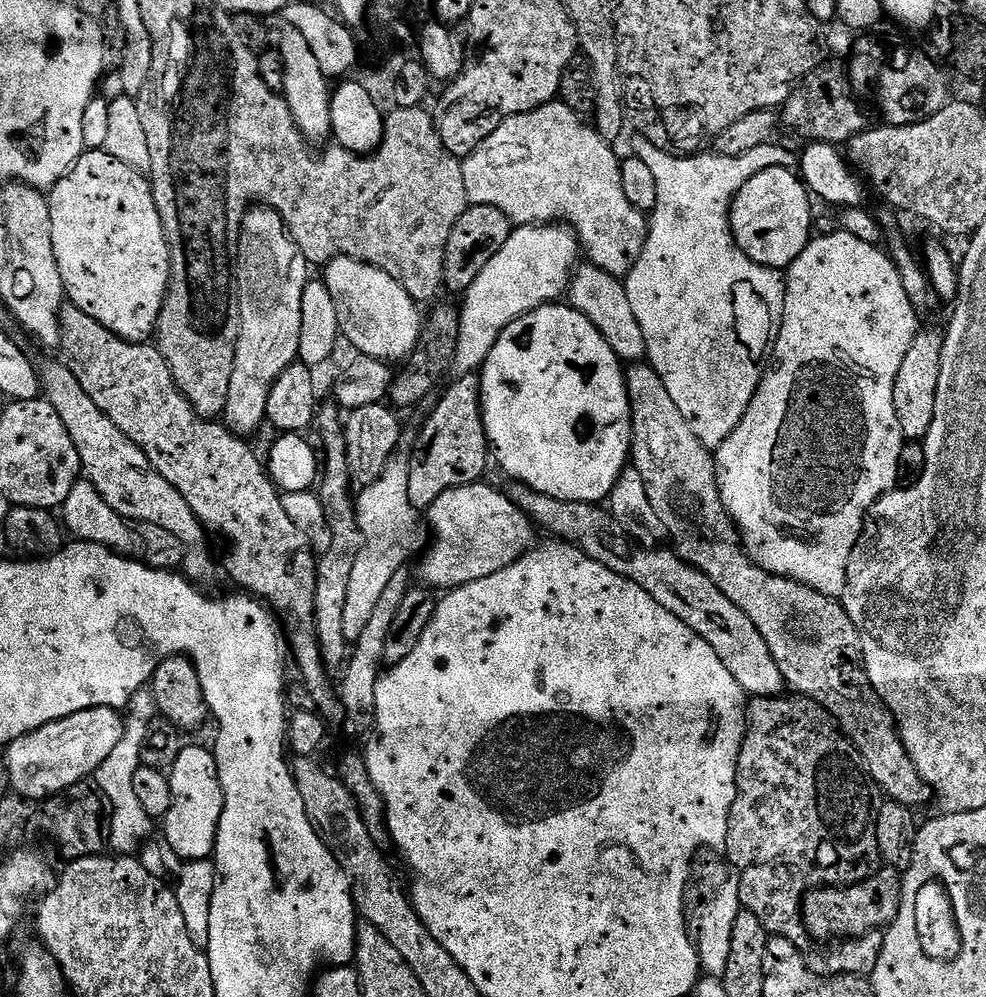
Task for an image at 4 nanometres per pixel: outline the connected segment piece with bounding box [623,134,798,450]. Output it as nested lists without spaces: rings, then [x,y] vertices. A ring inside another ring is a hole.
[[[633,135],[631,155],[635,159],[646,162],[646,166],[654,173],[654,182],[658,185],[658,202],[650,213],[650,227],[648,229],[647,244],[634,270],[630,272],[623,281],[626,290],[626,298],[630,298],[630,306],[634,309],[634,318],[638,318],[638,326],[642,326],[642,338],[646,338],[646,357],[647,363],[651,364],[652,369],[662,378],[666,390],[670,393],[670,398],[674,398],[674,406],[682,410],[682,418],[694,430],[694,434],[710,450],[719,448],[720,444],[726,442],[736,428],[740,425],[751,402],[756,397],[756,392],[760,389],[760,381],[766,375],[764,363],[769,363],[770,353],[773,351],[774,342],[780,333],[780,327],[784,321],[784,293],[786,291],[786,280],[783,275],[775,268],[767,268],[758,262],[754,262],[736,244],[736,239],[732,233],[732,204],[736,201],[736,196],[754,178],[754,174],[762,174],[762,170],[771,168],[790,168],[795,169],[798,164],[797,153],[792,153],[790,149],[783,148],[780,142],[773,142],[766,146],[757,146],[755,150],[741,156],[721,156],[711,154],[673,154],[659,148],[654,142],[647,140],[645,136]]]

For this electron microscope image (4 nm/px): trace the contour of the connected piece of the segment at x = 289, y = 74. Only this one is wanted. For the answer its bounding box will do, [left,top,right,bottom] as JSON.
[278,23,332,145]

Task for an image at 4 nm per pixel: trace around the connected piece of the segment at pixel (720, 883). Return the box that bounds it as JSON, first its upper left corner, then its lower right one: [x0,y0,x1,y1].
[684,854,742,978]

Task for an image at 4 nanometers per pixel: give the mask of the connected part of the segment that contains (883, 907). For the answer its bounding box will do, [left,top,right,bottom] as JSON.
[802,866,901,941]

